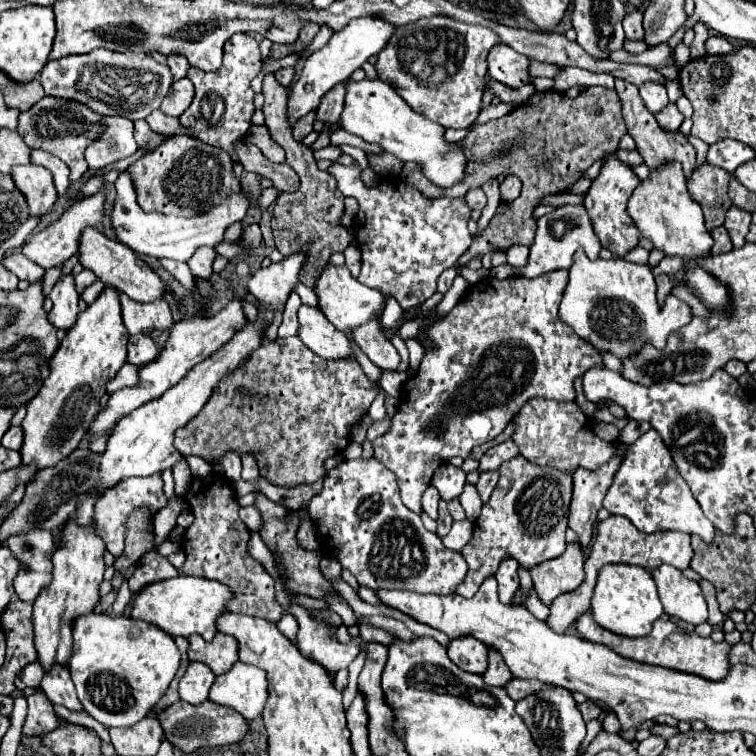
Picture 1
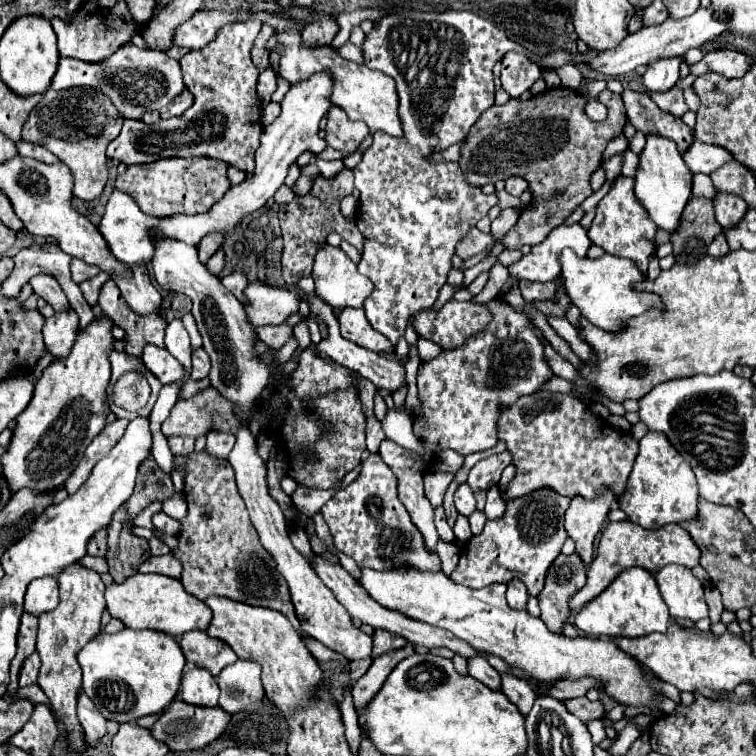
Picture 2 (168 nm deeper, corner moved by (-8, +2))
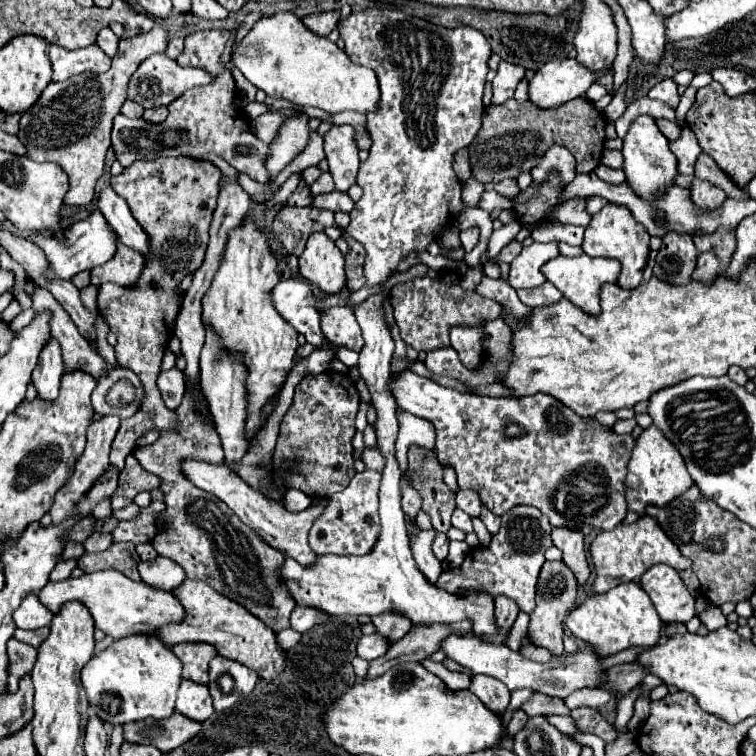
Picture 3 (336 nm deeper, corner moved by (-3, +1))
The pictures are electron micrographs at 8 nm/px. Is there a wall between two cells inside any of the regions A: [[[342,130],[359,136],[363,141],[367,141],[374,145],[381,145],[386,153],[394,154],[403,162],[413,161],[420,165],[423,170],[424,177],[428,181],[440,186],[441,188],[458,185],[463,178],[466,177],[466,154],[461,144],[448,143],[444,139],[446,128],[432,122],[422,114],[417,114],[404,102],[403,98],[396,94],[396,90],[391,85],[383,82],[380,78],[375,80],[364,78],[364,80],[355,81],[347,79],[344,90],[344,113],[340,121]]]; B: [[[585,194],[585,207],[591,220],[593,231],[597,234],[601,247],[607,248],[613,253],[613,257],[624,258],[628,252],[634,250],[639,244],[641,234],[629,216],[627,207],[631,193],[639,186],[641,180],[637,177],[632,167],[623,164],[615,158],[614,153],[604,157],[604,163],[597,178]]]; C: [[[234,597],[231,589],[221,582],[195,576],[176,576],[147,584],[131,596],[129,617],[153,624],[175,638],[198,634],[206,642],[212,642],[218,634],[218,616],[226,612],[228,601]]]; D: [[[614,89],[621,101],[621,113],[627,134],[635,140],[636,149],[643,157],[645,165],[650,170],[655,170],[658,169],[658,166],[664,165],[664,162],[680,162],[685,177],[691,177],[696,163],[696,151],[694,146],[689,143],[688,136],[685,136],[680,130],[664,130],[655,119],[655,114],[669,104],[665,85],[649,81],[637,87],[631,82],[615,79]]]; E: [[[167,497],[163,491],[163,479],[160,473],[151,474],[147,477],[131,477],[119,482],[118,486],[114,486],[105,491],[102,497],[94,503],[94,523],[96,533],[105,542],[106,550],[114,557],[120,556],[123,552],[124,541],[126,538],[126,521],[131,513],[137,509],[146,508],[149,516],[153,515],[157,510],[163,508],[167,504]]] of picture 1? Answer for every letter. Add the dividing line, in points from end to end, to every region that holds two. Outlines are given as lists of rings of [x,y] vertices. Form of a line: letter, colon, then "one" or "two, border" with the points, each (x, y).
A: one
B: one
C: one
D: two, border (638, 87), (640, 98), (654, 115)
E: one

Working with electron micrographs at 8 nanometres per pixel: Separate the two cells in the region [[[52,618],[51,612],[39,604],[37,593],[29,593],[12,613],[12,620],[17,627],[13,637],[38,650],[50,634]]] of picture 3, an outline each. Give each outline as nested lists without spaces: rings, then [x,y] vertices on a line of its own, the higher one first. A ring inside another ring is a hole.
[[[29,593],[12,613],[12,620],[17,629],[33,630],[50,625],[52,614],[44,605],[39,604],[37,593]]]
[[[46,625],[45,627],[41,627],[41,629],[33,629],[33,630],[24,630],[17,629],[14,633],[14,638],[17,641],[21,641],[21,643],[26,643],[26,645],[31,645],[34,649],[38,650],[38,647],[42,645],[42,643],[48,638],[50,634],[50,625]]]

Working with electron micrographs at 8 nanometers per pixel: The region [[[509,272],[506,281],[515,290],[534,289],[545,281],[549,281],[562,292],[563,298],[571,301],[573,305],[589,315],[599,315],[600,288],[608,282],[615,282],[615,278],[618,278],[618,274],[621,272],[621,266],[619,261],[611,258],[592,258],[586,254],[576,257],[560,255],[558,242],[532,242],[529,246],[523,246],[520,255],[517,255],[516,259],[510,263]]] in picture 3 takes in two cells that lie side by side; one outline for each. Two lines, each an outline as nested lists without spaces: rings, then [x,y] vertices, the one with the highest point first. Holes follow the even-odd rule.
[[[532,242],[529,246],[523,246],[520,255],[510,263],[507,283],[515,290],[529,290],[542,285],[545,282],[542,265],[558,255],[558,242]]]
[[[586,254],[576,257],[558,255],[558,257],[554,257],[554,259],[550,259],[542,265],[541,272],[545,281],[549,281],[551,285],[562,292],[563,298],[568,299],[573,305],[576,305],[585,313],[589,313],[589,315],[599,315],[600,288],[608,282],[615,282],[615,278],[618,278],[618,274],[621,272],[621,266],[619,261],[611,258],[592,258]]]

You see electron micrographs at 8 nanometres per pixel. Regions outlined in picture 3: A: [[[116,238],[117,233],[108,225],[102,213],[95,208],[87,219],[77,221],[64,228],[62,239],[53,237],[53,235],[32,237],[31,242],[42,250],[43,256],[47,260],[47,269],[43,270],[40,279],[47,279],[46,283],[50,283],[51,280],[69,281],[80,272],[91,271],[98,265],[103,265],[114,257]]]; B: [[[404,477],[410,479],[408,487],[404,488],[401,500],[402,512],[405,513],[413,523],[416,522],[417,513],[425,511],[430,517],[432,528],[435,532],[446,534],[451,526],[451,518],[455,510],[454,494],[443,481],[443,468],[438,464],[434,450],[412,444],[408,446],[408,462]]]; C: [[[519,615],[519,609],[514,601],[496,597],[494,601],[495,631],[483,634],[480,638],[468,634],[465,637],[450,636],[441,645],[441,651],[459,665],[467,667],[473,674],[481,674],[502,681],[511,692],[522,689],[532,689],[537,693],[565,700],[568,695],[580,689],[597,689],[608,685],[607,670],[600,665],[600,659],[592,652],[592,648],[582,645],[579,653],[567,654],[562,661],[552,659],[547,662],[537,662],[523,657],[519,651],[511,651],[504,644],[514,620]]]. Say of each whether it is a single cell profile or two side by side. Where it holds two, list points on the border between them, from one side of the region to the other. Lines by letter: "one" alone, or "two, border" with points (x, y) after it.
A: one
B: two, border (408, 485), (418, 493), (421, 499), (421, 509)
C: two, border (478, 640), (484, 643), (503, 644)

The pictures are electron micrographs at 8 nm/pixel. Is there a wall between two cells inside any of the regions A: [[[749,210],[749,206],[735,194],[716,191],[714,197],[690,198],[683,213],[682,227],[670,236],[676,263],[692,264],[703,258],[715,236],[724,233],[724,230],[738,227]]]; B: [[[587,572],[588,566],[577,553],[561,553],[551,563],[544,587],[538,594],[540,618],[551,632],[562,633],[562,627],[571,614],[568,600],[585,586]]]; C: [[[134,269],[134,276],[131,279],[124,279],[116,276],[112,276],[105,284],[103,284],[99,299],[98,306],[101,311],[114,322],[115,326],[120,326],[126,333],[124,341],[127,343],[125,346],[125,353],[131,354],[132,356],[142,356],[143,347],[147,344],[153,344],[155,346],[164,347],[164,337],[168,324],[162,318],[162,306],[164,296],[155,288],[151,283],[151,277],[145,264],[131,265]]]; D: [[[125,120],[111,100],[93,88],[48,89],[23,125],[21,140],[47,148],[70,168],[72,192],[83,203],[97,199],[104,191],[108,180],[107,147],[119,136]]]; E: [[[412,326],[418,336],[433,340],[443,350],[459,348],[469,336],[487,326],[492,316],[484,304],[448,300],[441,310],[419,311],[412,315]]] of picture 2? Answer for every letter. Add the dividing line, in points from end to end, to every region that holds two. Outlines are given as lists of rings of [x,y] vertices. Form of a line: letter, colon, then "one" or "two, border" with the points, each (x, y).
A: two, border (713, 197), (714, 216), (724, 229)
B: one
C: two, border (112, 279), (124, 301), (134, 311), (140, 315), (160, 313)
D: one
E: one

